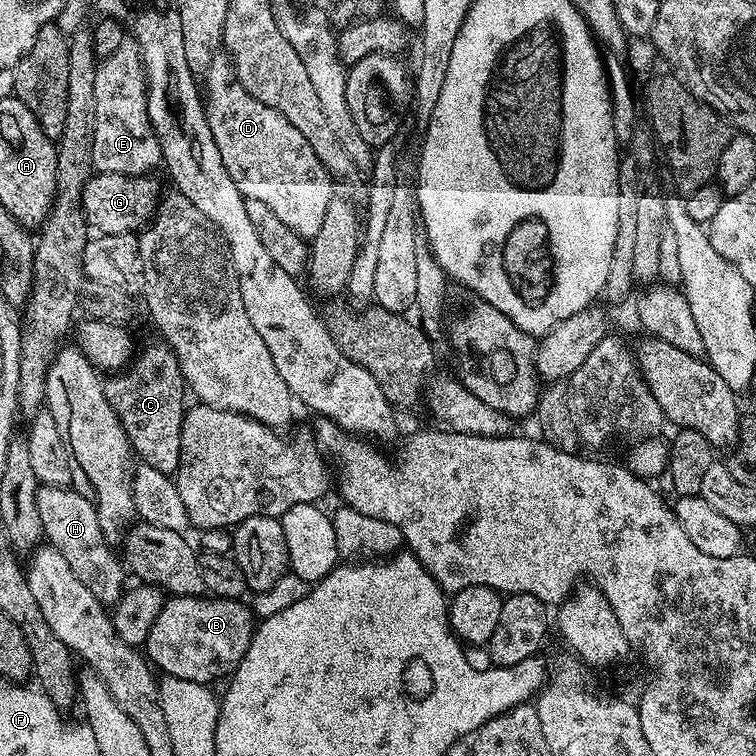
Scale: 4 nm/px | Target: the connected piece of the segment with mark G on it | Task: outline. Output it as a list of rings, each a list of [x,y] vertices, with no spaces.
[[[102,172],[88,180],[82,196],[84,216],[97,233],[109,236],[123,232],[139,233],[148,227],[162,199],[160,184],[155,175],[123,176]]]

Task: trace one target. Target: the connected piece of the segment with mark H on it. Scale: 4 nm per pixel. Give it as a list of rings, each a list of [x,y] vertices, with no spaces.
[[[41,485],[36,491],[38,498],[38,512],[41,515],[44,537],[47,543],[58,549],[62,558],[66,558],[70,570],[78,574],[82,586],[98,598],[98,602],[105,606],[115,606],[126,591],[124,574],[126,564],[118,555],[115,547],[102,534],[101,523],[98,522],[96,508],[91,500],[80,495],[71,487],[46,487]]]

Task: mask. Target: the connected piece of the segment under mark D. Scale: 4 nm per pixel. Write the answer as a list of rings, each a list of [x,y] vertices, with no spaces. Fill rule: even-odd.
[[[221,50],[217,52],[214,62],[210,62],[210,70],[206,77],[206,103],[204,109],[208,115],[210,122],[210,134],[214,134],[214,142],[218,142],[218,154],[222,154],[222,162],[226,166],[226,170],[230,170],[230,178],[234,178],[234,186],[238,186],[238,190],[243,194],[245,200],[257,200],[258,202],[266,202],[266,206],[270,206],[274,210],[274,214],[278,214],[278,218],[290,230],[294,230],[298,235],[311,238],[316,236],[322,230],[322,224],[326,218],[326,208],[330,206],[334,195],[334,181],[329,176],[324,164],[318,162],[318,154],[314,154],[314,150],[310,150],[310,142],[306,142],[306,138],[302,138],[302,134],[298,130],[294,130],[294,126],[290,126],[290,122],[286,122],[286,118],[282,118],[282,114],[278,114],[278,110],[274,110],[270,106],[266,106],[262,102],[258,102],[258,98],[254,98],[247,90],[244,89],[236,80],[236,72],[232,68],[232,61],[228,58],[228,53]]]

